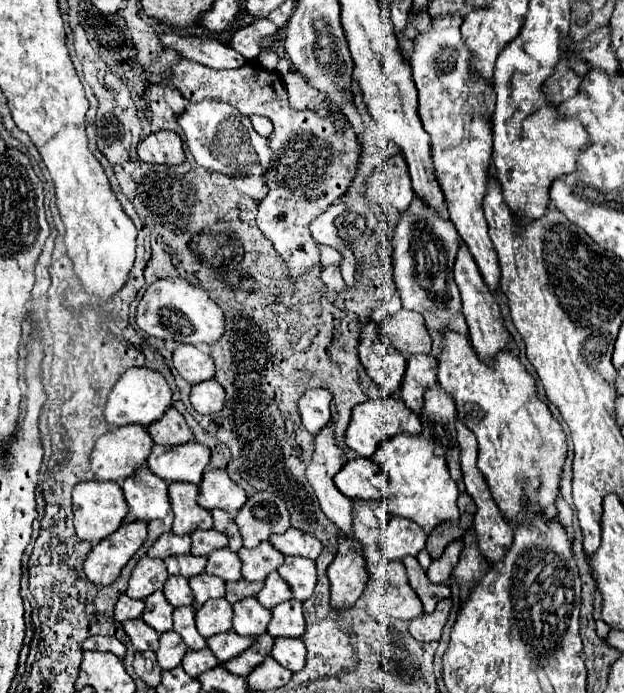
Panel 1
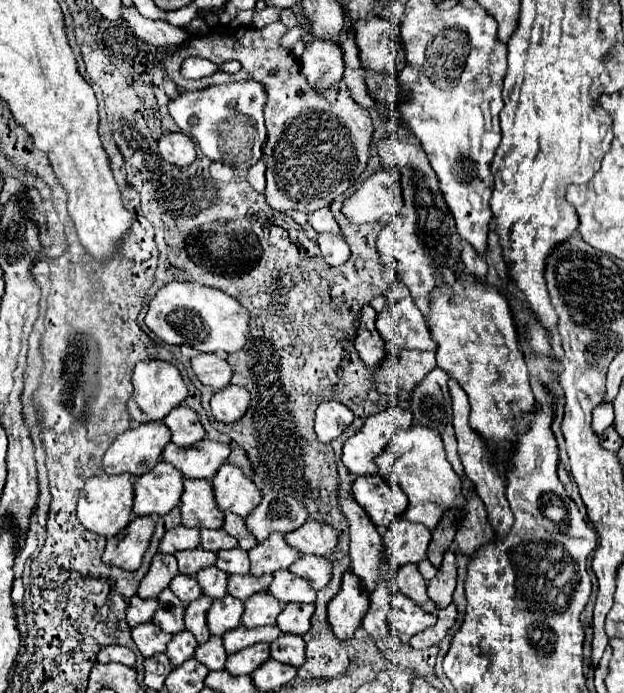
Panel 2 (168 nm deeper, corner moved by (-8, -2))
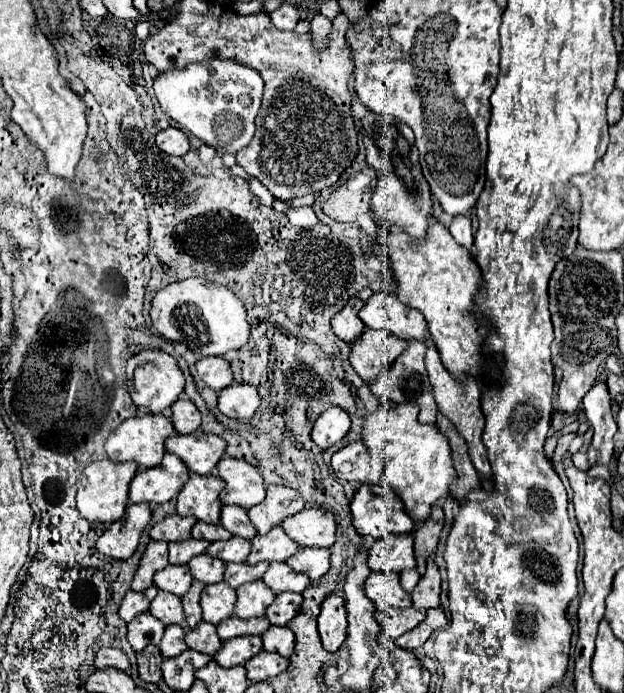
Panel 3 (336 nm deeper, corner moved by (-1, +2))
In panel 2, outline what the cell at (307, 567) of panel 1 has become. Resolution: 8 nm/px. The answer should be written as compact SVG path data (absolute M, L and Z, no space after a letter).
M302 556L298 562L292 564L292 568L288 568L292 574L304 578L310 582L310 586L318 592L322 590L328 582L330 582L330 574L332 574L332 566L326 558L322 556Z

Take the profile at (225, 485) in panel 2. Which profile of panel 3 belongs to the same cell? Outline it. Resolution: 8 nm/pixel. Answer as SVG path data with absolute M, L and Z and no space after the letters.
M225 456L217 464L217 470L219 478L225 482L225 490L221 492L223 504L237 504L249 510L265 498L263 476L253 464Z

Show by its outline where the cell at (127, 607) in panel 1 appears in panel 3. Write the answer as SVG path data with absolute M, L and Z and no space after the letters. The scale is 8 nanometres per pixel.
M151 586L149 590L145 592L133 592L129 590L119 606L119 616L125 620L125 622L131 622L137 614L141 612L147 612L149 610L149 602L157 596L157 586Z

